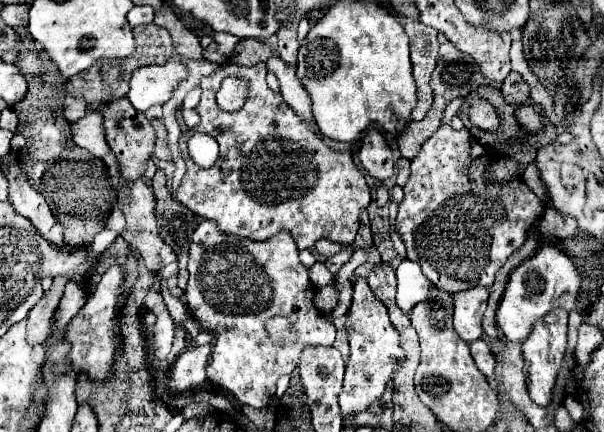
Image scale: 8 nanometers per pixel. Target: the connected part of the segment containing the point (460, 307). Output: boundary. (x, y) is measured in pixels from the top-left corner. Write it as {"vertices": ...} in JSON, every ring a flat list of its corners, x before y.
{"vertices":[[470,288,454,294,454,330,464,342,478,340,482,330,482,316,488,302,488,288]]}

